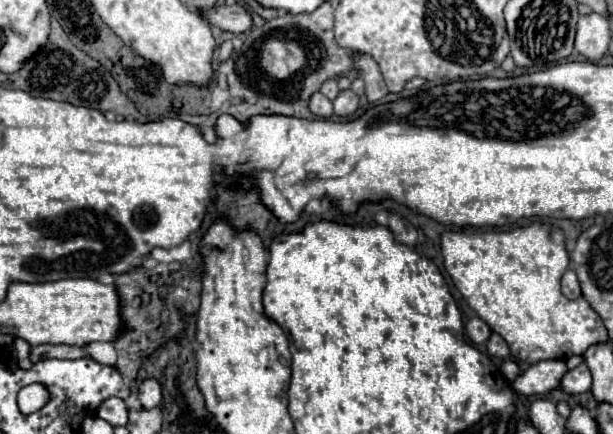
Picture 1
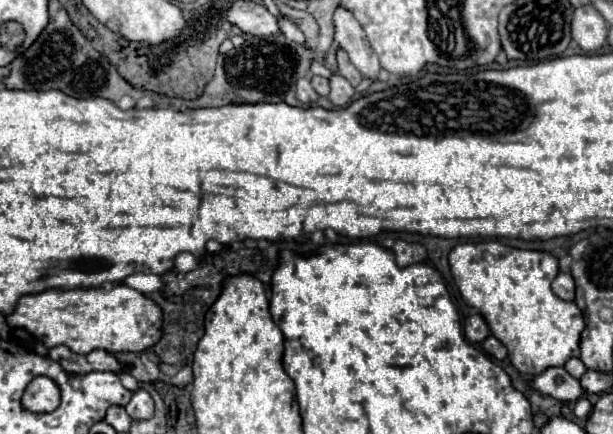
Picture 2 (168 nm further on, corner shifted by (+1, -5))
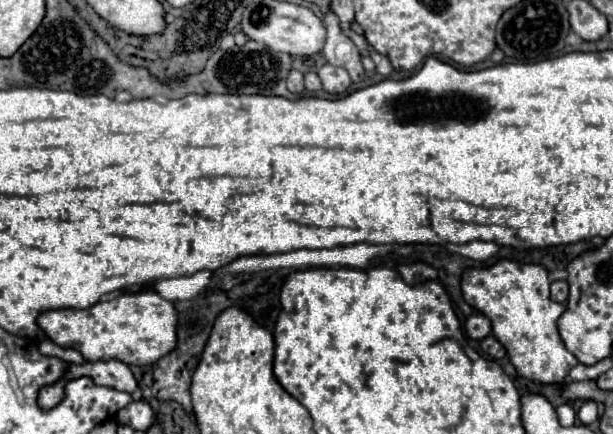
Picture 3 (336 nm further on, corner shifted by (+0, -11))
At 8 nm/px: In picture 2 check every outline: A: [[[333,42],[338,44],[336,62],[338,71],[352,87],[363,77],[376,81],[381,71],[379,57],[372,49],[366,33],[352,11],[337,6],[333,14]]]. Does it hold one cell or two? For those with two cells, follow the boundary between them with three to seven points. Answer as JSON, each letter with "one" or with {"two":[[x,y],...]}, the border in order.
{"A":{"two":[[339,47],[347,53],[349,61],[363,76]]}}

